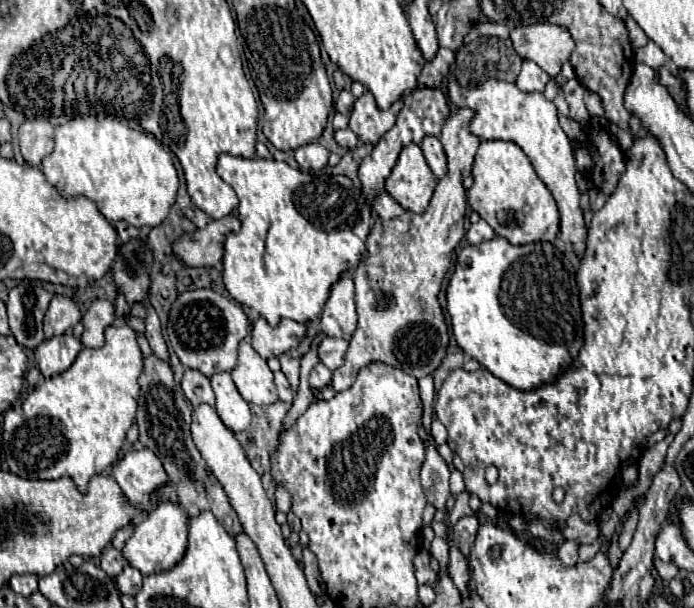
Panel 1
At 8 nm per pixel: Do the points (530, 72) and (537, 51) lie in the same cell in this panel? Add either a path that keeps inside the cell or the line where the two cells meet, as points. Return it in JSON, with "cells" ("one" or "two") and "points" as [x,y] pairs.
{"cells":"two","points":[[523,59],[529,59],[533,62],[536,62],[545,72],[547,72],[547,74],[549,74],[550,78]]}

